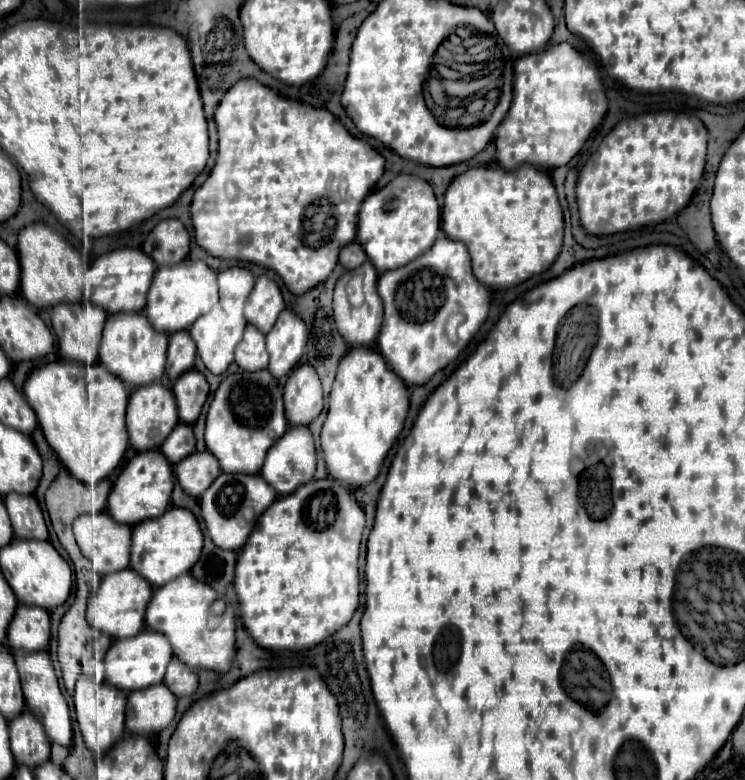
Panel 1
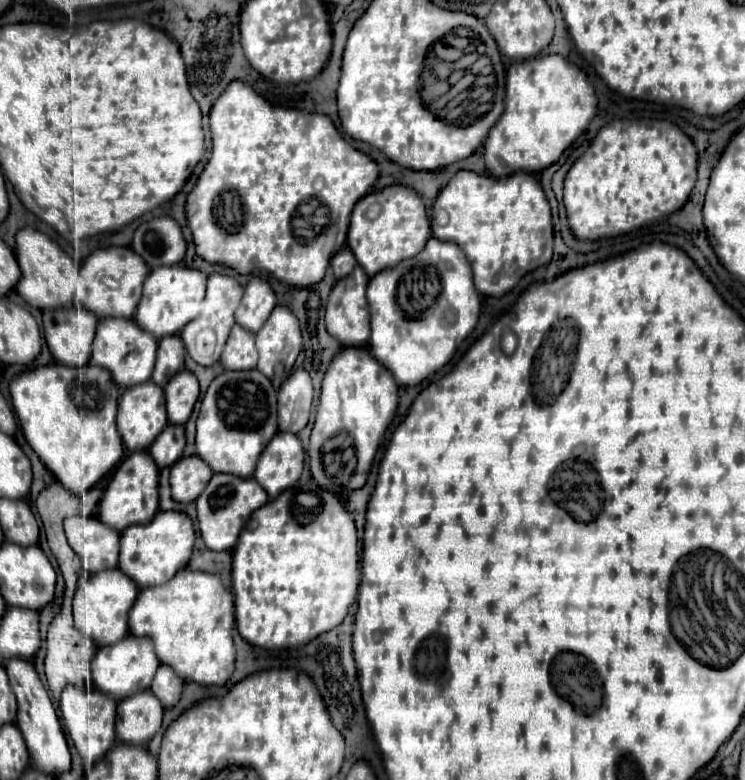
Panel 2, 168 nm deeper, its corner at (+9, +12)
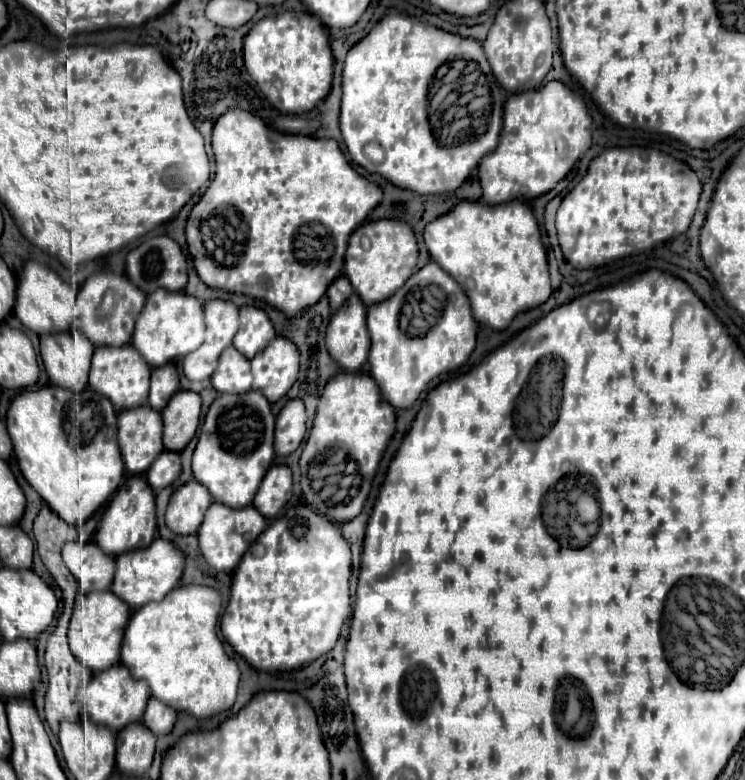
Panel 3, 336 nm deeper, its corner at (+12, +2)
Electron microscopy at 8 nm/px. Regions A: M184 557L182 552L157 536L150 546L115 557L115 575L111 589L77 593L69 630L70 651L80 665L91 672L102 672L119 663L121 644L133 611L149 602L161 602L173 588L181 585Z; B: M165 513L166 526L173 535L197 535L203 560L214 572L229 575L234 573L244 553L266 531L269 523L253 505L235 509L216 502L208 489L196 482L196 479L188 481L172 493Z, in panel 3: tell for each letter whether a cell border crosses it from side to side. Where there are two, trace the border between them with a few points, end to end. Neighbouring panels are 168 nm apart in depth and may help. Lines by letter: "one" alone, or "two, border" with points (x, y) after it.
A: two, border (111, 589), (115, 595), (127, 603), (132, 611)
B: two, border (215, 501), (207, 508), (200, 522), (197, 534)

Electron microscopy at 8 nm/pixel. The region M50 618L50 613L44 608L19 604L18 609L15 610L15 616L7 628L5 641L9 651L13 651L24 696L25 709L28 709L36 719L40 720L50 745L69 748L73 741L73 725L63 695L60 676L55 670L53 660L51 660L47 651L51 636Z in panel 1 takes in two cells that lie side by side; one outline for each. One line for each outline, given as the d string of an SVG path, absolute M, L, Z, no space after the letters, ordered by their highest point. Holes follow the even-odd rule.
M19 604L5 637L9 651L47 651L51 636L50 618L44 608Z
M16 651L13 656L20 677L25 709L28 709L36 719L40 720L50 745L59 745L62 748L71 747L73 725L63 695L62 682L60 682L60 676L54 668L49 652Z

